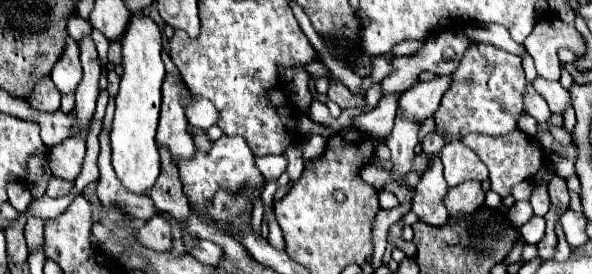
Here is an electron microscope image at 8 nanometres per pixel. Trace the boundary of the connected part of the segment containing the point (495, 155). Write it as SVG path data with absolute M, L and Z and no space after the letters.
M519 129L513 133L501 135L501 137L491 137L491 135L485 137L485 135L471 133L471 135L465 135L461 141L469 149L473 149L479 155L479 159L487 165L489 175L491 175L491 191L495 191L501 197L507 197L511 189L523 179L531 179L537 173L537 169L543 165L543 159L545 159L543 147L537 143L537 139L529 137L527 133Z

